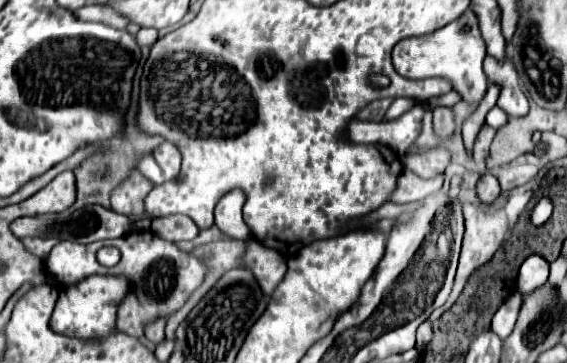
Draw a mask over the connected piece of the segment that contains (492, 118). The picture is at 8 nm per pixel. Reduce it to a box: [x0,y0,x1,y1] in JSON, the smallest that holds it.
[487,107,507,129]

